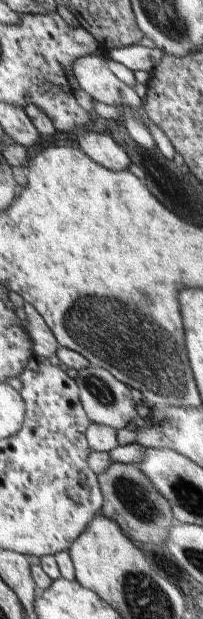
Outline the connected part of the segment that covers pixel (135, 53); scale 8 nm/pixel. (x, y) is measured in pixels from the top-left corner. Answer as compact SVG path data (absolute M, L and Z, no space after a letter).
M134 44L125 48L103 51L103 55L110 60L126 65L132 71L140 69L151 72L160 63L164 53L156 47L148 48Z

